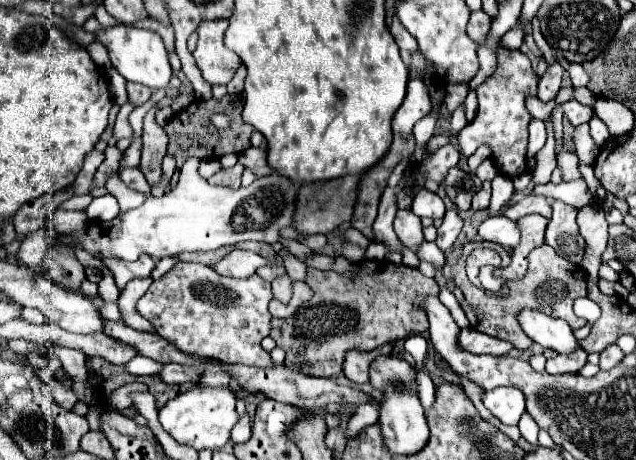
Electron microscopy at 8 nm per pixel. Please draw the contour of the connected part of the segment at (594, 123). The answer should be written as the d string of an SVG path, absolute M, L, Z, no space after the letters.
M596 116L590 120L590 134L599 147L602 147L604 142L610 138L606 124Z

